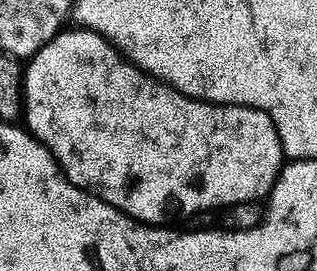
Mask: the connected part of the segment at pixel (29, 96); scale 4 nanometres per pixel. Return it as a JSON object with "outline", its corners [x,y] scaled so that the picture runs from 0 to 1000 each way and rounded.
{"outline":[[[199,107],[174,129],[161,159],[145,159],[91,221],[95,236],[76,247],[76,365],[82,351],[82,443],[79,465],[95,494],[110,498],[129,528],[170,535],[183,513],[183,483],[208,524],[208,546],[189,557],[189,598],[199,620],[221,624],[237,601],[259,642],[256,672],[274,694],[293,697],[328,742],[341,742],[366,771],[379,771],[420,808],[438,808],[448,823],[476,830],[524,830],[533,808],[562,808],[612,793],[621,779],[666,779],[729,764],[735,749],[808,749],[836,738],[864,694],[864,672],[896,613],[896,576],[883,506],[871,491],[871,461],[858,461],[858,432],[820,402],[760,395],[729,380],[653,380],[647,365],[609,365],[603,351],[568,343],[533,306],[505,292],[486,292],[476,277],[426,247],[407,218],[388,210],[369,173],[309,129],[300,114],[268,107]]]}

